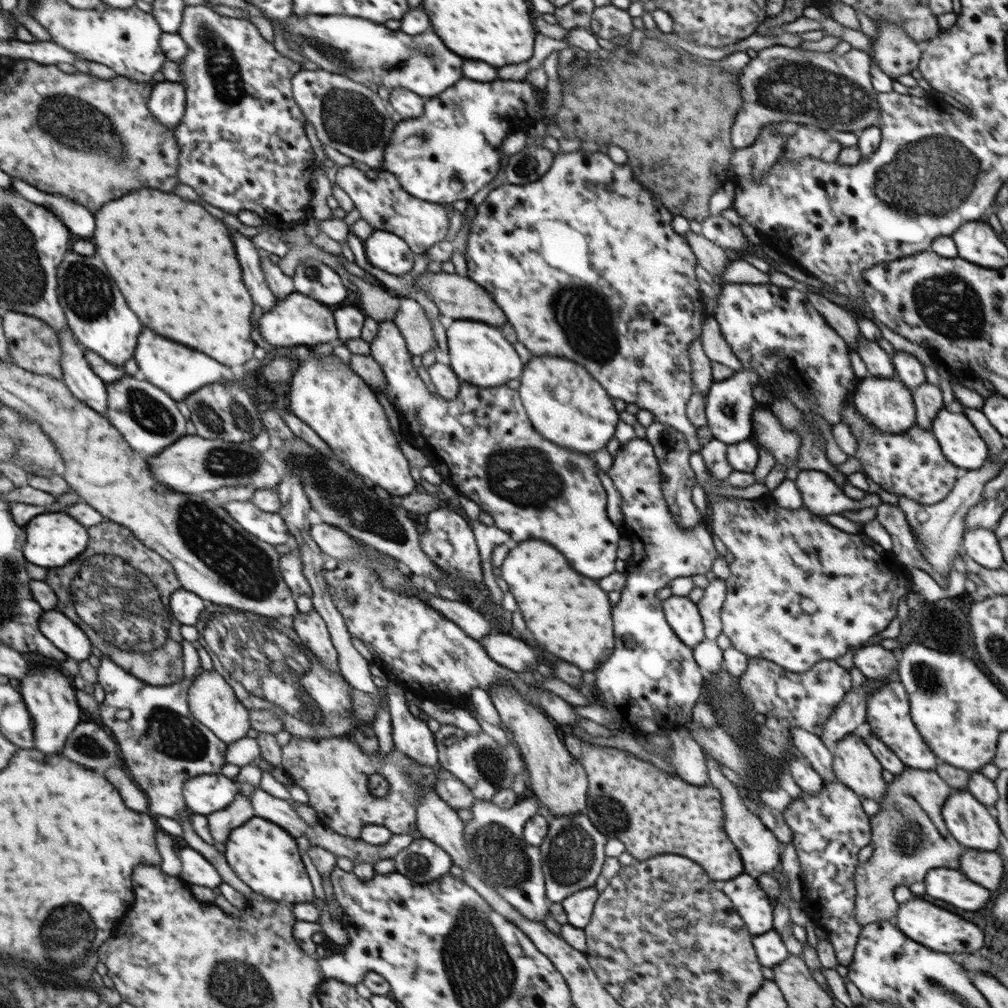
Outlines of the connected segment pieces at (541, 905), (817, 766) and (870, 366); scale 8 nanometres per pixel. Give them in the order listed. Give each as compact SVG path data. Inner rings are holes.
M529 797L508 808L500 808L495 802L478 801L471 806L472 819L464 825L464 848L468 851L469 866L474 874L478 874L488 886L491 886L504 901L515 907L521 916L544 923L549 913L550 902L546 898L546 887L541 852L539 847L522 842L520 834L526 821L534 816L541 802L535 797Z
M797 726L791 728L791 735L793 744L810 761L811 768L822 777L823 781L838 781L836 773L833 771L833 755L819 736Z
M861 334L857 338L857 352L866 364L868 377L896 378L891 355L887 354L876 341L868 340Z

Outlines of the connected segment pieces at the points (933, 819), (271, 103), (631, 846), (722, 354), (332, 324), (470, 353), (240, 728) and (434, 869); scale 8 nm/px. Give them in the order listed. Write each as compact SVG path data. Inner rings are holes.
M906 767L900 774L894 775L892 782L887 783L887 791L883 796L883 800L880 802L880 809L878 813L874 816L869 817L871 824L871 846L874 847L874 852L872 856L864 863L860 863L856 867L855 873L855 917L856 920L862 925L872 925L877 924L880 921L890 921L892 925L896 922L896 911L899 909L899 903L896 902L894 898L894 888L896 886L910 886L914 882L923 882L925 879L925 874L928 874L929 870L932 868L960 868L960 856L964 854L968 848L961 845L951 834L948 832L946 823L944 822L943 816L941 815L941 810L946 799L955 790L945 781L940 778L940 775L934 770L920 770Z
M188 5L183 10L183 19L178 32L182 40L188 47L185 57L179 62L181 72L181 84L186 88L186 112L183 120L175 126L175 138L182 148L179 157L179 180L180 184L191 186L202 200L228 212L228 214L238 215L242 210L255 212L263 220L268 222L288 222L288 224L272 224L275 228L292 228L292 224L306 223L308 218L313 217L313 198L312 174L316 172L317 164L314 150L304 131L305 116L296 104L293 97L291 80L292 77L301 70L301 66L294 64L290 60L290 53L283 55L276 50L272 43L266 41L256 28L256 25L248 19L238 19L227 17L216 13L212 8L205 5Z
M574 734L563 735L562 739L567 746L567 750L570 752L570 755L572 755L572 757L574 757L580 765L582 765L582 768L584 768L587 774L589 791L587 794L586 803L587 810L584 814L592 821L592 824L596 827L596 830L599 830L607 839L616 838L616 840L620 840L620 842L626 844L626 852L630 853L635 861L645 861L659 854L680 854L680 856L692 858L694 862L697 862L700 866L703 866L706 874L714 880L727 881L728 879L736 878L736 876L744 872L740 853L734 846L734 843L732 843L729 839L729 836L726 834L724 828L725 812L723 809L723 800L720 791L716 787L711 786L710 784L704 786L692 786L692 784L688 784L688 782L682 780L682 778L680 778L677 774L666 773L666 771L662 771L662 769L658 769L652 764L638 759L631 753L626 752L626 750L618 750L618 748L615 747L593 745L591 742L583 741Z
M708 316L703 322L701 332L703 351L706 356L714 362L720 362L734 371L742 371L742 361L730 348L730 345L723 337L719 322L712 316Z
M296 292L277 301L276 306L270 312L264 312L258 323L260 323L261 336L273 347L297 345L313 347L325 342L339 343L334 312L329 305Z
M455 320L447 329L449 365L460 381L482 388L506 385L510 380L521 378L522 360L512 344L504 338L499 327L471 320Z
M200 667L200 672L197 672L197 675L189 690L191 713L217 735L220 740L223 740L227 746L232 742L236 742L236 740L240 740L240 738L244 738L246 732L250 730L248 710L234 696L230 684L227 684L226 680L214 670L204 670Z
M415 838L392 858L395 871L418 884L428 884L449 872L451 856L427 838Z

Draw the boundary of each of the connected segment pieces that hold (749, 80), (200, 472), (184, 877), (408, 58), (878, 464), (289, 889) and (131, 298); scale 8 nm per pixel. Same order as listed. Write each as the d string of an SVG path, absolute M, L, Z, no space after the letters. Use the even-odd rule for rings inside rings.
M774 45L757 52L755 58L741 70L739 87L742 106L737 110L731 128L731 144L734 149L749 148L754 145L762 127L772 122L796 122L798 125L811 126L828 132L859 133L870 126L878 127L879 109L878 91L870 81L870 62L868 53L856 48L846 54L835 52L817 52Z
M198 435L179 438L163 449L156 457L148 457L152 474L170 490L184 494L201 495L218 491L222 487L251 484L256 490L251 501L262 511L276 513L281 502L277 493L280 476L262 453L246 442L224 442L220 439L205 439Z
M182 846L177 854L182 863L182 871L178 877L187 885L197 884L213 889L224 883L217 867L210 864L197 850Z
M290 13L278 28L274 26L274 30L281 32L285 40L291 40L293 49L317 64L319 69L347 75L368 88L405 88L426 99L443 93L462 78L464 60L458 54L452 54L434 32L409 35L362 17L311 14L302 18L294 13Z
M856 376L854 380L855 388L848 391L847 399L843 404L842 422L851 428L851 435L854 436L857 442L856 452L853 454L862 465L865 476L873 480L886 492L897 494L897 496L905 496L919 502L920 504L930 505L936 504L944 500L950 491L953 489L953 484L958 478L958 467L954 466L941 451L941 446L936 440L936 437L928 430L922 427L912 427L904 432L892 434L878 430L874 425L871 425L864 418L860 418L860 414L856 412L856 407L853 405L853 395L856 389L856 383L860 378Z
M254 816L231 830L225 847L226 860L232 870L260 898L294 904L316 902L312 883L298 853L297 839L275 822Z
M136 190L124 198L118 198L114 202L108 202L108 206L100 207L96 216L96 230L94 230L94 242L96 242L96 254L100 258L104 258L104 262L108 262L108 270L112 270L112 278L116 278L116 282L120 282L120 290L124 290L124 294L128 294L128 302L132 302L132 310L136 310L136 314L140 314L140 318L144 318L144 326L156 330L158 334L164 334L166 338L172 338L188 348L200 350L204 354L212 354L212 358L216 358L218 362L224 366L238 366L248 362L254 356L254 348L256 344L252 342L252 324L250 324L250 314L252 314L252 298L242 282L242 270L240 264L236 260L236 250L232 244L232 238L226 230L226 226L210 216L200 204L182 200L176 194L164 194L160 190Z

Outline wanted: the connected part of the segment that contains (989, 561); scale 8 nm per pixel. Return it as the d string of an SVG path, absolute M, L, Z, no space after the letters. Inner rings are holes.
M966 529L962 548L972 560L990 570L1007 567L998 537L992 529Z

